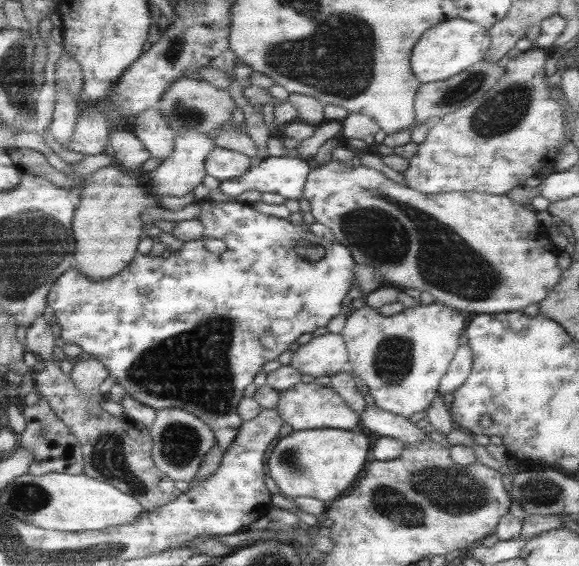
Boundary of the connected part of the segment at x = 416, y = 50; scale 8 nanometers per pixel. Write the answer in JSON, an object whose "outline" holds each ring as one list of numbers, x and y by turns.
{"outline":[[453,18,427,30,413,46,411,71,421,84,437,83,455,77,485,58,490,48,487,29,461,18]]}

